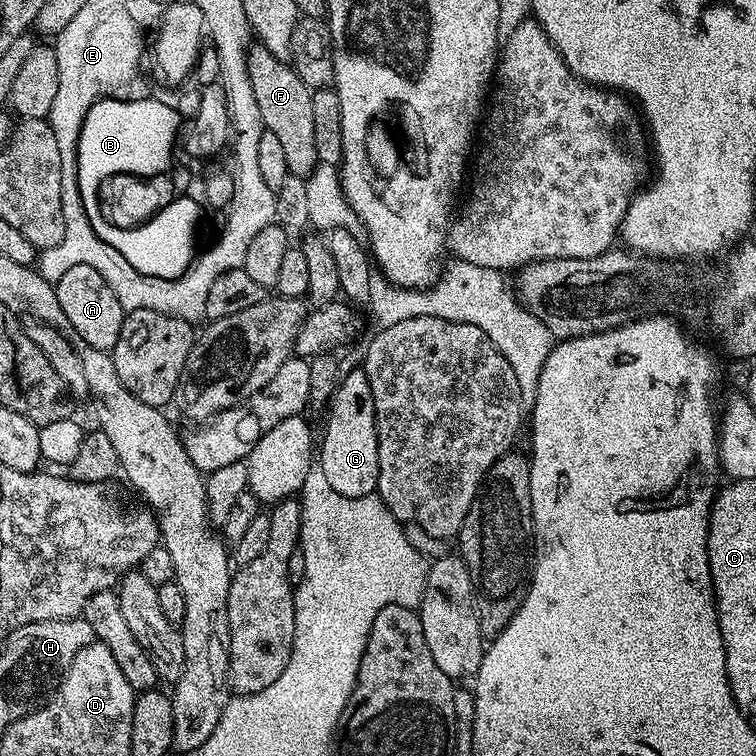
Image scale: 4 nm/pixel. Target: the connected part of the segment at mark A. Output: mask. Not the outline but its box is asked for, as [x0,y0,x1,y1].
[55,264,126,353]

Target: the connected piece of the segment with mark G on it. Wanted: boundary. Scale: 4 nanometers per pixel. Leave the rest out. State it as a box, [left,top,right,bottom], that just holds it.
[318,366,380,498]

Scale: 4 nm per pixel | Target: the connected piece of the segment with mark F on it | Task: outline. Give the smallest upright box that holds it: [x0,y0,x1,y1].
[246,42,320,178]

